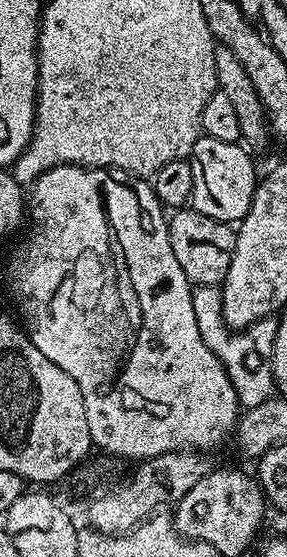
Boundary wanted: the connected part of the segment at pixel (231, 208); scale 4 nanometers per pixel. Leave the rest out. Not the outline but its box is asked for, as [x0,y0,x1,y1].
[190,134,258,222]

